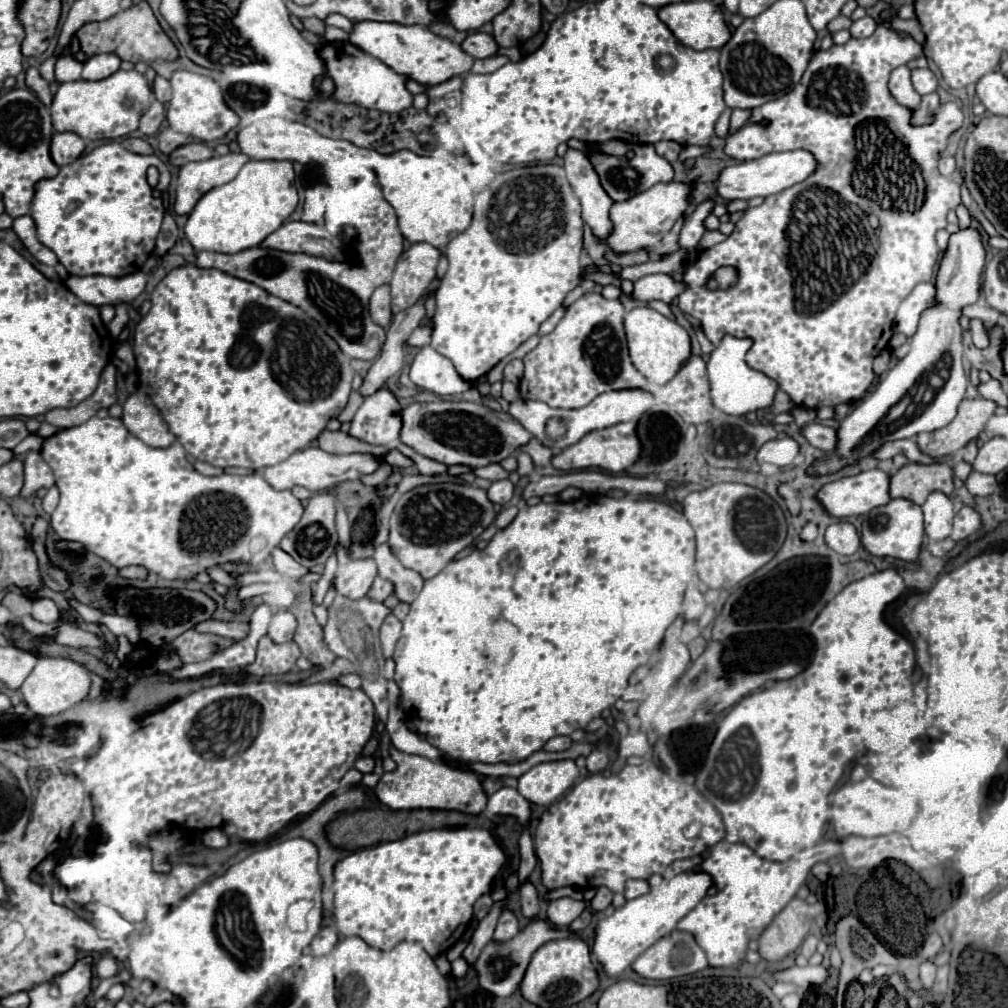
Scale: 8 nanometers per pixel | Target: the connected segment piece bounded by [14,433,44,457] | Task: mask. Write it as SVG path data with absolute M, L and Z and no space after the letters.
M30 433L26 439L22 439L22 441L14 447L14 455L18 457L18 455L24 455L24 453L28 453L28 451L40 451L42 445L44 445L44 437Z

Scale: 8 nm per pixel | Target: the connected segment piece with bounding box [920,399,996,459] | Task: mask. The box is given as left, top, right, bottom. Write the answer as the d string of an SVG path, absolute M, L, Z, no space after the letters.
M964 399L958 407L958 413L954 417L952 423L948 423L946 427L928 433L926 437L922 435L922 451L934 459L942 459L942 457L950 457L956 451L964 449L964 445L978 437L984 427L988 417L994 413L996 403L988 401L988 399Z

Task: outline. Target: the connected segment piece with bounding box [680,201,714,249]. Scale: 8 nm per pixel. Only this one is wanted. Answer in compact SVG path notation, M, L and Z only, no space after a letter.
M704 201L696 207L696 211L684 221L684 227L682 227L682 233L680 233L680 247L682 249L696 249L698 247L698 241L702 237L702 233L706 231L704 229L704 219L710 215L712 211L712 201Z

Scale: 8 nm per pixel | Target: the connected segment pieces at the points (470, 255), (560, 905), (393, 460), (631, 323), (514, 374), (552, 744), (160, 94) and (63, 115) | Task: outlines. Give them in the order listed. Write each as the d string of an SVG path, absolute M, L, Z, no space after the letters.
M536 165L536 167L516 167L510 169L502 175L498 175L476 199L474 199L474 217L470 227L460 233L458 237L454 237L448 247L446 247L446 255L448 255L448 271L442 279L440 289L436 291L436 313L434 313L434 333L432 333L432 347L448 357L456 371L460 373L462 379L466 381L476 381L478 377L486 375L498 361L502 361L508 353L512 353L520 343L524 343L528 337L538 333L538 327L542 321L546 321L564 301L566 293L572 291L578 281L580 281L580 253L582 253L582 229L584 229L584 221L582 221L582 207L578 205L578 197L574 197L568 181L566 181L566 173L562 167L558 165Z
M562 897L548 905L548 921L554 927L562 929L562 927L568 927L582 911L584 911L584 901L576 901L572 897Z
M306 447L294 455L290 455L286 461L272 465L272 467L262 467L262 469L248 469L248 467L232 467L237 475L262 475L266 477L266 481L274 487L274 489L292 489L294 485L302 485L306 489L310 489L312 493L318 491L326 491L342 481L356 481L364 475L374 473L380 465L388 463L394 469L408 469L414 467L414 461L410 457L406 457L404 453L400 453L398 449L390 449L384 455L374 455L374 453L350 453L350 455L332 455L322 451L320 447Z
M646 305L636 307L630 313L624 313L622 327L626 337L626 347L628 347L628 359L632 363L628 366L636 367L650 383L658 383L658 385L668 383L674 377L674 373L680 369L682 361L690 357L690 335L686 333L686 329Z
M514 359L514 361L510 361L510 363L504 367L502 381L510 381L510 383L518 385L520 379L522 379L522 373L524 373L524 363L522 363L520 359Z
M552 737L546 745L544 745L544 749L546 751L564 751L564 749L568 749L572 745L572 739L570 737Z
M156 77L156 81L154 81L154 97L156 97L158 101L162 101L162 103L168 103L168 101L170 101L170 97L172 97L172 89L170 89L168 79L164 79L164 77Z
M118 71L100 81L62 83L50 105L56 131L72 131L82 139L118 139L138 129L142 113L150 107L150 87L138 71Z

